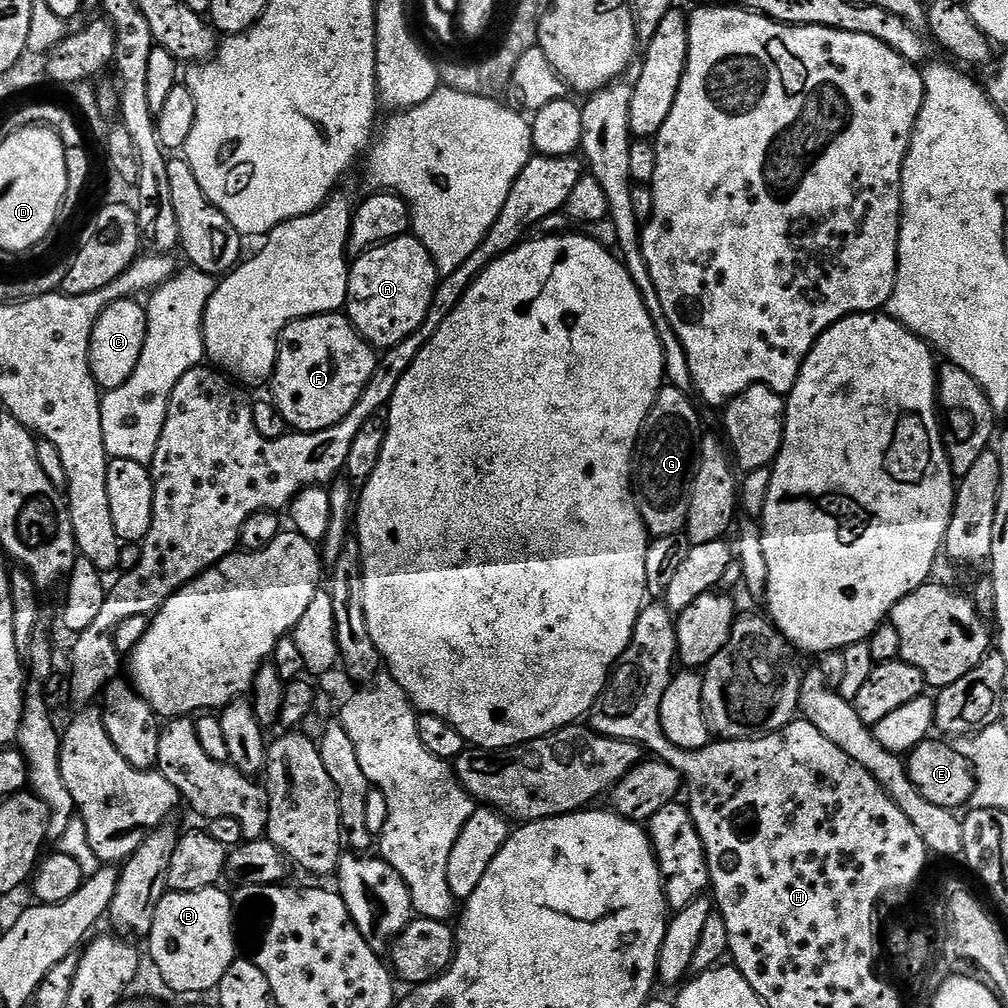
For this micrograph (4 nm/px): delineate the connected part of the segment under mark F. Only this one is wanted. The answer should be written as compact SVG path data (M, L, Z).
M324 312L320 316L304 316L287 324L280 335L280 351L276 353L276 369L272 372L271 403L286 418L289 429L298 432L321 432L340 424L346 414L358 402L366 382L376 369L377 349L357 334L347 315L340 312Z

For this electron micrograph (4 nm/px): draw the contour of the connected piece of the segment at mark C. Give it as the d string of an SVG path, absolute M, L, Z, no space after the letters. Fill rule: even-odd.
M139 299L119 300L102 310L92 331L88 351L90 370L101 390L122 386L122 382L126 382L126 378L134 374L134 366L138 366L138 358L142 358L147 329L148 314L145 305Z

